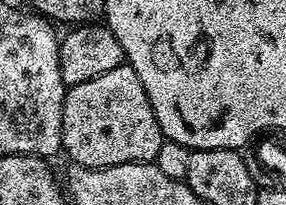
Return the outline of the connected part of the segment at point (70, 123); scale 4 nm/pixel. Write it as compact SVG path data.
M122 64L118 68L110 68L110 72L102 72L102 76L94 76L82 84L67 87L62 108L62 140L63 153L68 153L75 165L101 170L114 164L151 162L158 156L158 148L162 148L166 139L146 96L146 88L142 88L142 80L138 80L138 72L134 72L132 66Z

